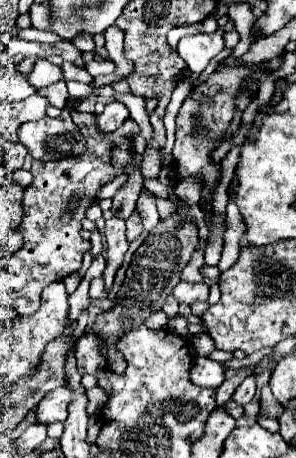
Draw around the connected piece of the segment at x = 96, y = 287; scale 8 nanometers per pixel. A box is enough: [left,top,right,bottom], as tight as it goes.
[89,278,108,299]

